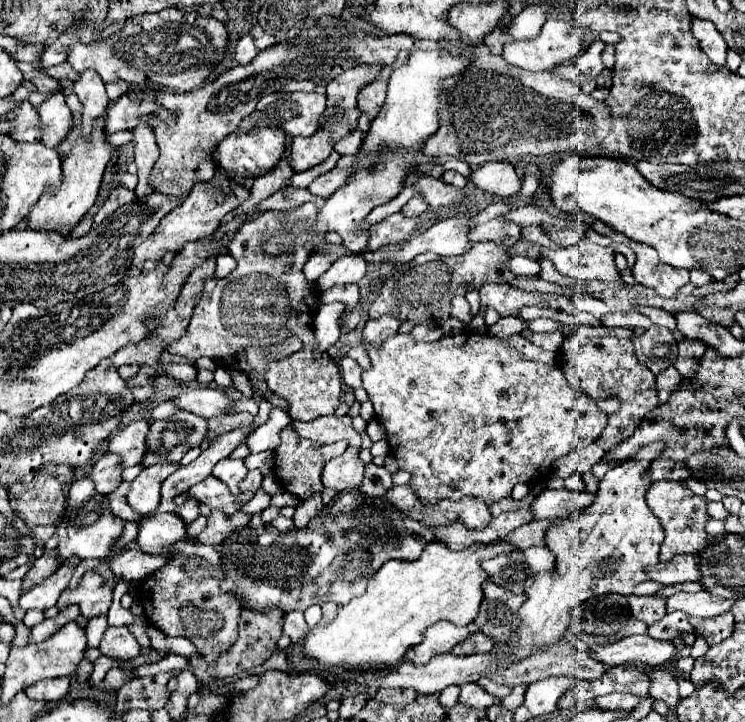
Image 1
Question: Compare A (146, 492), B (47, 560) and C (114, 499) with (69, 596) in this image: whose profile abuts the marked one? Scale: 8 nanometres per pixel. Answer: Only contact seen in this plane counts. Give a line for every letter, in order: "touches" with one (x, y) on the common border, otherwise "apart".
A: apart
B: apart
C: apart

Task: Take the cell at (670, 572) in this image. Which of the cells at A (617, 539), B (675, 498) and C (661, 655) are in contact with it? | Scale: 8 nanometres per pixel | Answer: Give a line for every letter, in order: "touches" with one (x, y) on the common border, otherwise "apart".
A: touches (647, 565)
B: touches (678, 554)
C: apart

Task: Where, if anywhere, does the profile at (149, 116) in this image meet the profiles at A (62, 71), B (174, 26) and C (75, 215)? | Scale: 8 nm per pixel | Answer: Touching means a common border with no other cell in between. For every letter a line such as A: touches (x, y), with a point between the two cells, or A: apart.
A: apart
B: touches (143, 87)
C: touches (103, 127)

